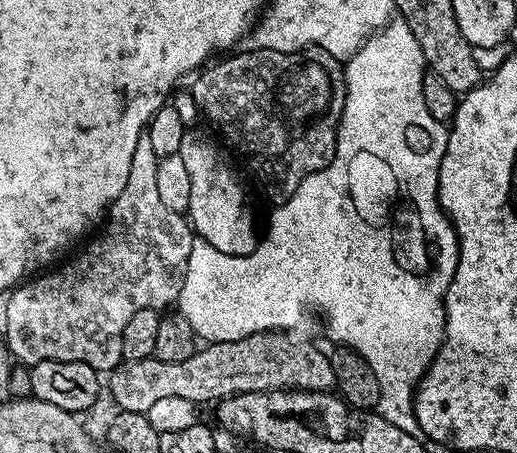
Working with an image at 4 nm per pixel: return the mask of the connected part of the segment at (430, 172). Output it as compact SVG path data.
M392 19L375 34L345 65L345 107L339 120L339 134L337 135L337 147L329 167L317 171L304 179L297 191L293 191L295 196L295 225L275 225L275 221L267 221L264 237L258 240L254 251L245 256L225 255L217 251L207 241L202 239L192 240L189 251L189 263L183 276L183 286L179 292L177 302L178 312L193 327L196 338L204 342L229 341L235 342L237 339L248 338L249 335L268 333L272 331L299 331L307 324L311 315L311 309L316 309L323 316L323 325L327 328L327 333L336 342L336 346L351 349L377 375L377 383L381 387L377 412L384 417L393 427L399 427L406 433L418 434L419 424L415 418L415 391L419 381L423 378L431 361L438 355L439 349L443 345L443 335L447 331L447 292L449 283L455 277L455 268L459 262L459 240L455 234L455 228L451 226L451 221L447 214L439 205L439 168L441 159L445 155L447 146L448 126L442 121L433 119L425 107L425 95L423 94L423 75L425 72L425 62L421 55L421 47L417 39L413 39L413 31L409 31L406 21L402 19Z

